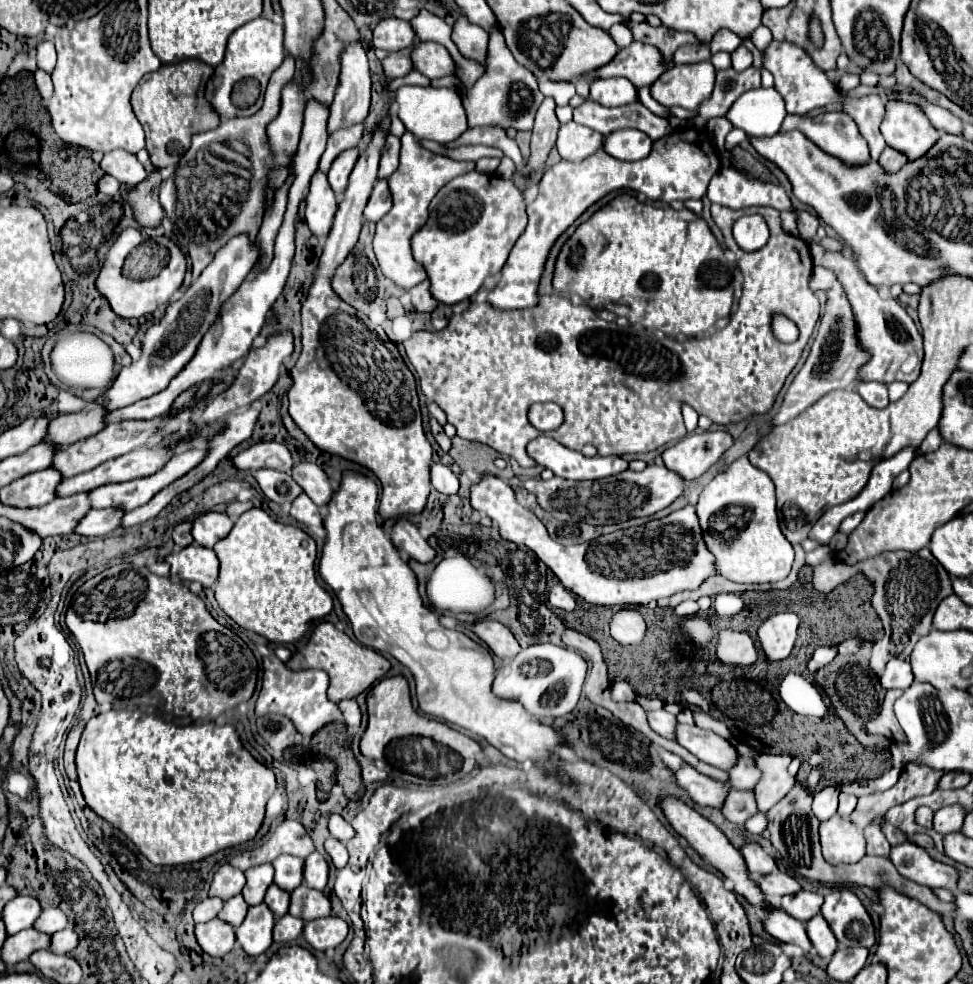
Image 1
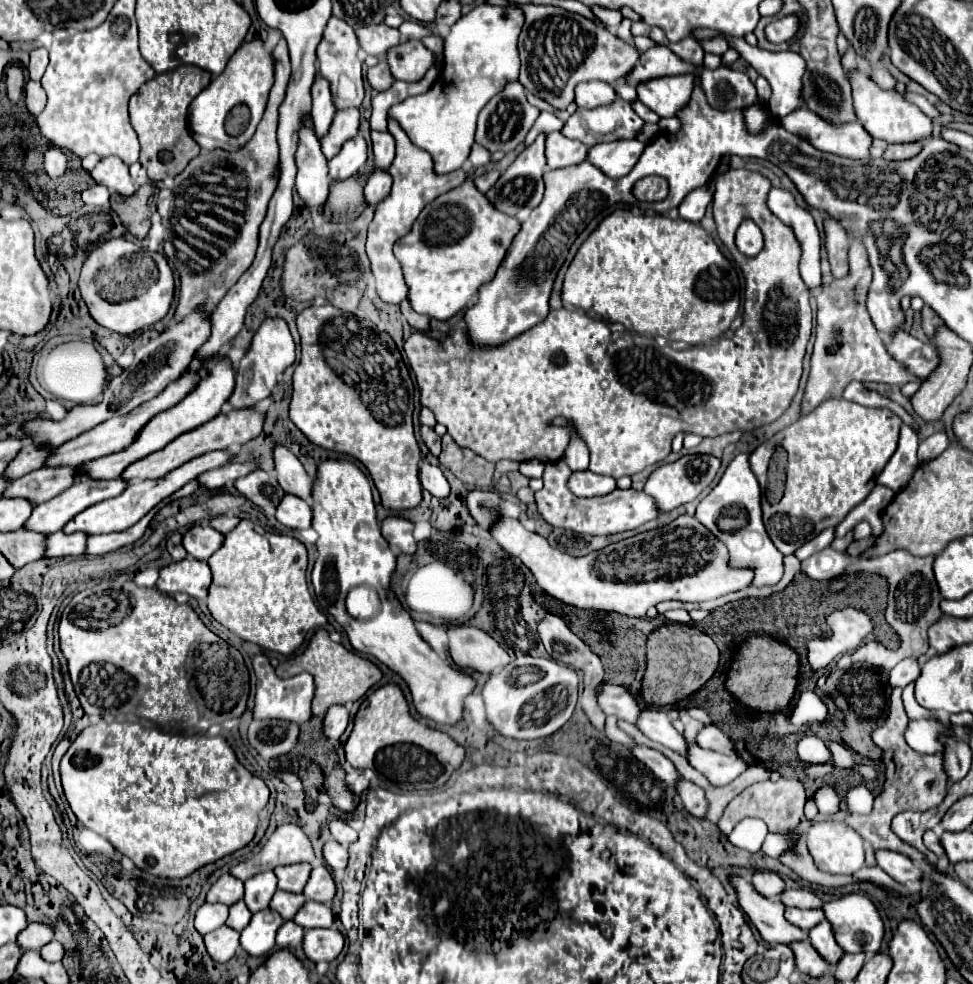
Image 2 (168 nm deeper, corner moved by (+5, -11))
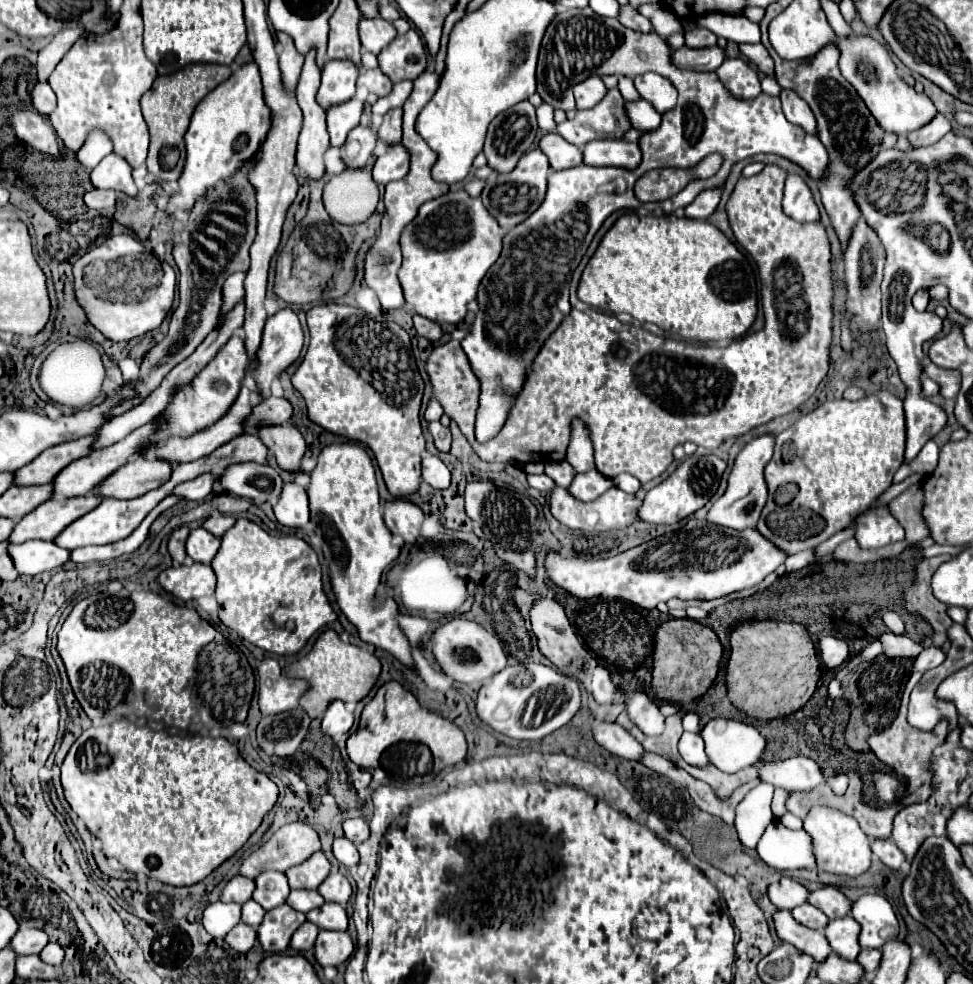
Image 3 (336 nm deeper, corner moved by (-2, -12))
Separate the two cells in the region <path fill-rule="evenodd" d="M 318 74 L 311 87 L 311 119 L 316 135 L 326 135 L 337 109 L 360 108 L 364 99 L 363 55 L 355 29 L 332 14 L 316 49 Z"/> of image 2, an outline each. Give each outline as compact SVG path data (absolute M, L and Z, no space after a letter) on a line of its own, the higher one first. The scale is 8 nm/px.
M332 14L316 49L318 73L329 81L336 109L360 108L364 99L363 55L355 29Z
M319 73L315 78L313 87L311 87L311 97L310 116L313 119L313 129L315 129L317 137L322 138L328 132L330 125L332 125L337 109L333 104L329 81L321 77Z

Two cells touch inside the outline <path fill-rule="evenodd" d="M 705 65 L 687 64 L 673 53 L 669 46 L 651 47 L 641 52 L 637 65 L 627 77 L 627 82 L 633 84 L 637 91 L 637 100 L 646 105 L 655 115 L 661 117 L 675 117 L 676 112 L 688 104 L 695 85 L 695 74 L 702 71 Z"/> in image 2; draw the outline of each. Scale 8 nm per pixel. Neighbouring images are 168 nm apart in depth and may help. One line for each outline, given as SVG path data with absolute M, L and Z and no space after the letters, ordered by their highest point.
M657 45L641 52L637 65L634 66L626 81L635 86L636 83L646 82L656 77L697 74L704 68L705 65L692 65L680 60L669 46Z
M695 73L656 77L636 83L637 100L655 115L675 117L676 112L688 104L695 85Z

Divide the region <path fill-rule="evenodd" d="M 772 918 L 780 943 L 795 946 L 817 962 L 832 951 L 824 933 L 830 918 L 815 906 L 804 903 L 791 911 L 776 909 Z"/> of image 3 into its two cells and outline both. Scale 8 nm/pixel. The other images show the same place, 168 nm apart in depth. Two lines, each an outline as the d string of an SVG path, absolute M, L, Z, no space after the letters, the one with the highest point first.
M808 903L796 906L791 912L797 922L814 930L825 931L830 921L830 918L827 917L825 913Z
M776 909L772 918L780 943L795 946L817 962L822 962L832 951L824 931L803 926L793 918L791 911Z

